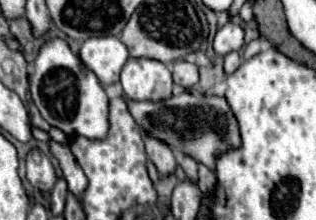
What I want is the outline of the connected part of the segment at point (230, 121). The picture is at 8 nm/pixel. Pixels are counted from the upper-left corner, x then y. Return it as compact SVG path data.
M183 91L179 95L171 95L163 101L131 101L125 99L129 113L133 115L141 135L153 135L153 139L161 139L177 157L177 161L187 155L197 163L205 165L213 171L217 159L225 155L225 151L241 147L241 133L237 127L237 119L221 95L203 95Z

